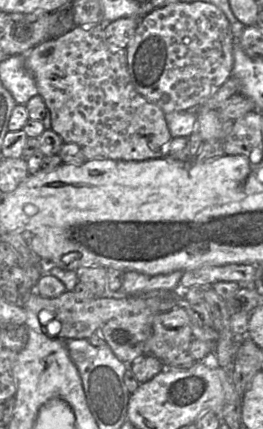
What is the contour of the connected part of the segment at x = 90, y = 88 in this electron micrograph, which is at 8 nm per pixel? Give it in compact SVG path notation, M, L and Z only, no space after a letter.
M103 25L74 26L70 31L47 39L20 55L25 56L25 66L36 82L38 95L51 113L51 129L65 143L79 145L86 160L144 161L168 155L172 136L165 113L135 89L128 71L127 50L106 43Z

